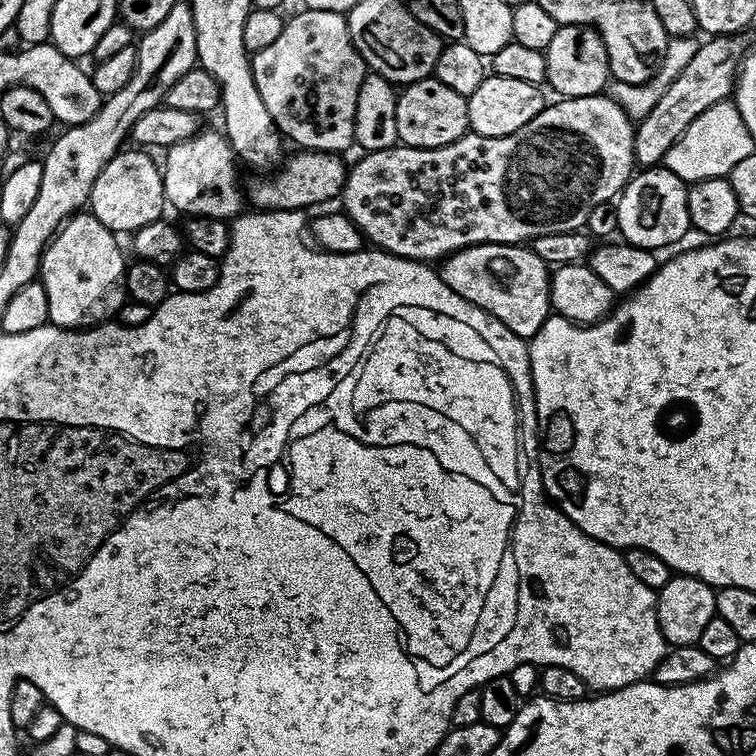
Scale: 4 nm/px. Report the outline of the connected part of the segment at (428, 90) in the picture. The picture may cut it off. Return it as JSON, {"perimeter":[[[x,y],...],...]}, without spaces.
{"perimeter":[[[435,78],[407,85],[397,95],[396,117],[398,141],[406,148],[441,148],[469,131],[466,97],[458,94],[458,90],[450,90],[450,86]]]}

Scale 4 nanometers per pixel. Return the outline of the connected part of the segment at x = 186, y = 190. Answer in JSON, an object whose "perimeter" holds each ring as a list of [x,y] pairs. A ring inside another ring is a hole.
{"perimeter":[[[197,130],[182,142],[170,146],[162,159],[164,199],[188,218],[218,218],[231,221],[241,215],[246,196],[240,193],[240,176],[236,173],[238,159],[223,131]]]}

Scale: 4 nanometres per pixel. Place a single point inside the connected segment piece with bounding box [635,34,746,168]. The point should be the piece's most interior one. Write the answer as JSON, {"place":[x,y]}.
{"place":[709,78]}

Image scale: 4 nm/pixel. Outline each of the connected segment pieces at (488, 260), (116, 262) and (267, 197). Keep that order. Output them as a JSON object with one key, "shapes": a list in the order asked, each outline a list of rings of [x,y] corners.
{"shapes":[[[[475,244],[445,256],[438,271],[442,282],[454,290],[454,294],[462,294],[466,302],[478,306],[488,315],[501,320],[514,334],[530,338],[548,319],[552,307],[552,281],[550,266],[534,254],[531,247],[518,244]]],[[[84,210],[67,220],[53,236],[51,243],[44,251],[44,258],[40,263],[38,277],[46,290],[46,300],[50,302],[48,323],[55,328],[91,328],[111,321],[119,313],[120,307],[126,302],[124,274],[126,259],[120,253],[117,233],[111,232],[98,218],[94,218],[91,211]]],[[[307,150],[293,151],[293,156],[283,161],[273,171],[273,176],[264,176],[268,174],[260,174],[260,177],[252,184],[252,196],[250,192],[250,200],[252,200],[257,209],[271,210],[274,208],[290,208],[293,210],[308,210],[311,204],[324,204],[327,200],[332,200],[341,195],[344,191],[344,180],[348,177],[348,168],[343,164],[341,157],[335,152],[309,152]]]]}

